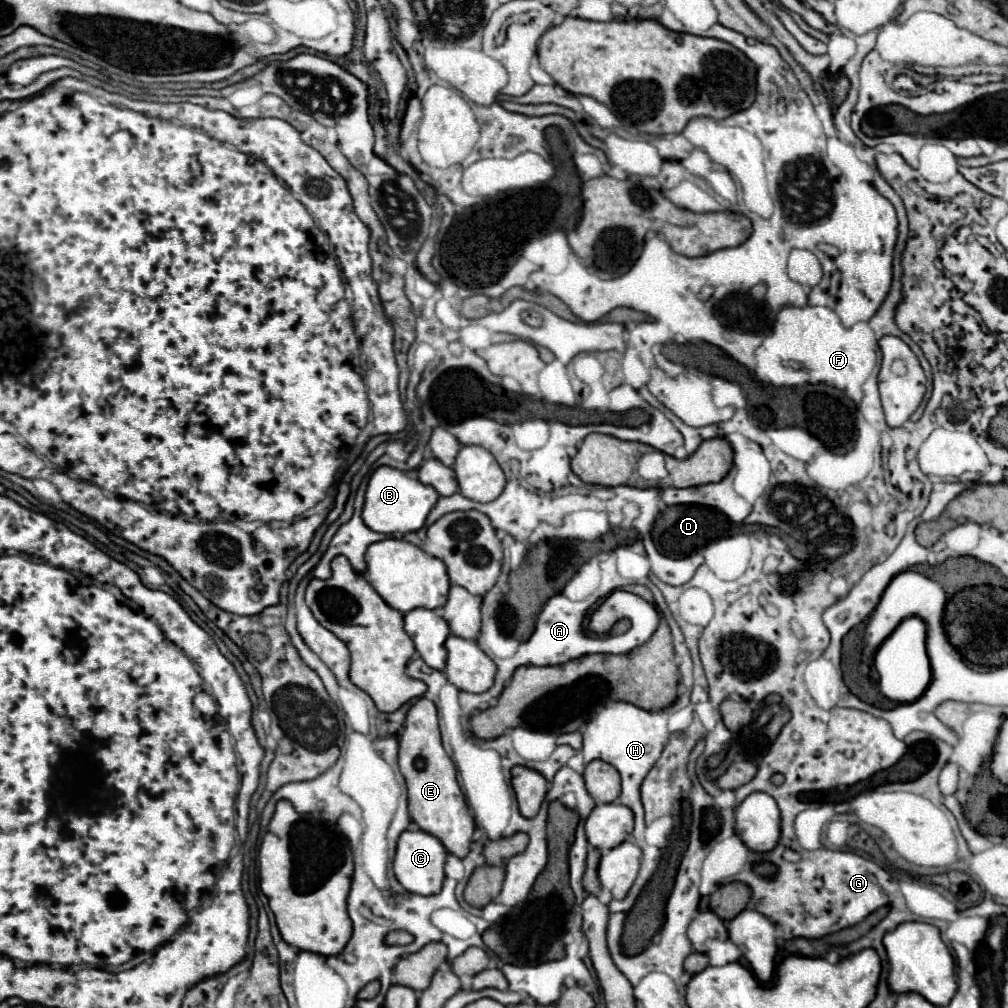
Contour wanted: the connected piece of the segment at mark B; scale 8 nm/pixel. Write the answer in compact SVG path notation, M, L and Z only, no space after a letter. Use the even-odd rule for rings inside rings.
M380 466L370 478L362 518L364 518L364 524L376 532L408 534L408 532L416 532L424 526L424 520L426 520L428 512L432 510L432 506L436 504L436 500L438 500L438 494L432 486L406 476L404 472L400 472L396 468Z

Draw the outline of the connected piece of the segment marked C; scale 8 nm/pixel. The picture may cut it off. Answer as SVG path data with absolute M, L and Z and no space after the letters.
M406 830L398 838L396 856L394 856L394 874L396 874L398 882L412 894L420 894L420 896L438 894L442 890L442 882L444 882L446 856L448 856L446 848L432 834L422 832L422 830L416 830L416 832Z

